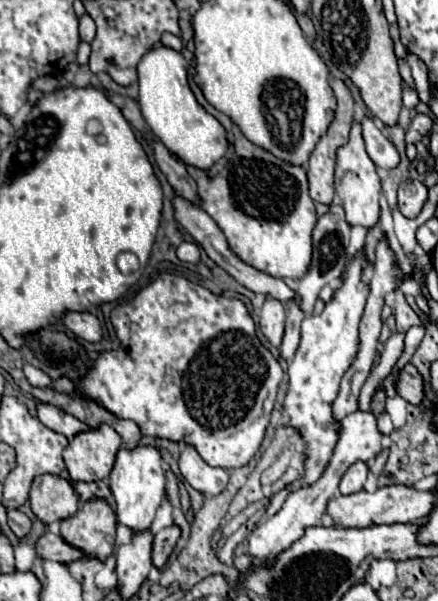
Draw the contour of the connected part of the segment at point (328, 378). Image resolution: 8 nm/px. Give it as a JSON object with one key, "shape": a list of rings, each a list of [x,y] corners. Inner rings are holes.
{"shape":[[[359,252],[357,256],[353,256],[343,272],[343,282],[341,286],[335,290],[331,302],[325,304],[325,310],[319,316],[307,316],[301,324],[301,344],[299,350],[295,354],[295,360],[289,364],[287,376],[289,376],[289,392],[285,396],[285,418],[289,426],[297,428],[307,442],[307,458],[305,458],[305,484],[315,484],[315,480],[319,480],[319,476],[323,476],[323,468],[327,468],[329,460],[331,460],[331,452],[339,440],[339,422],[335,422],[333,414],[331,414],[331,406],[335,396],[339,394],[339,384],[343,374],[347,372],[347,368],[351,366],[351,360],[355,360],[355,352],[359,350],[359,320],[365,308],[365,300],[369,296],[369,286],[361,282],[361,274],[363,274],[363,266],[365,266],[365,256]]]}

